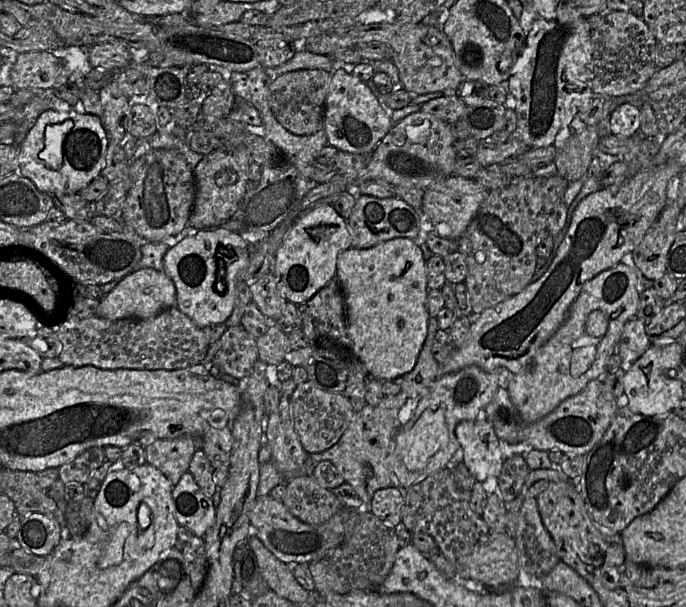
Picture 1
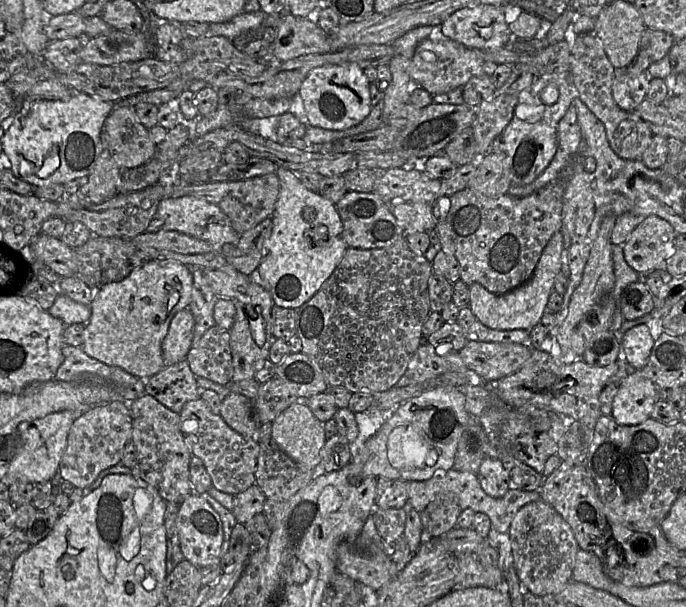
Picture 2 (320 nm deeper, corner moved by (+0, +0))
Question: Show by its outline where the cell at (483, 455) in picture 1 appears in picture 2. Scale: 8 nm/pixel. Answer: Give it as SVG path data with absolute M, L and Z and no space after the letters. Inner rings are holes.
M499 458L483 459L477 475L481 487L491 497L500 498L510 488L509 472Z

